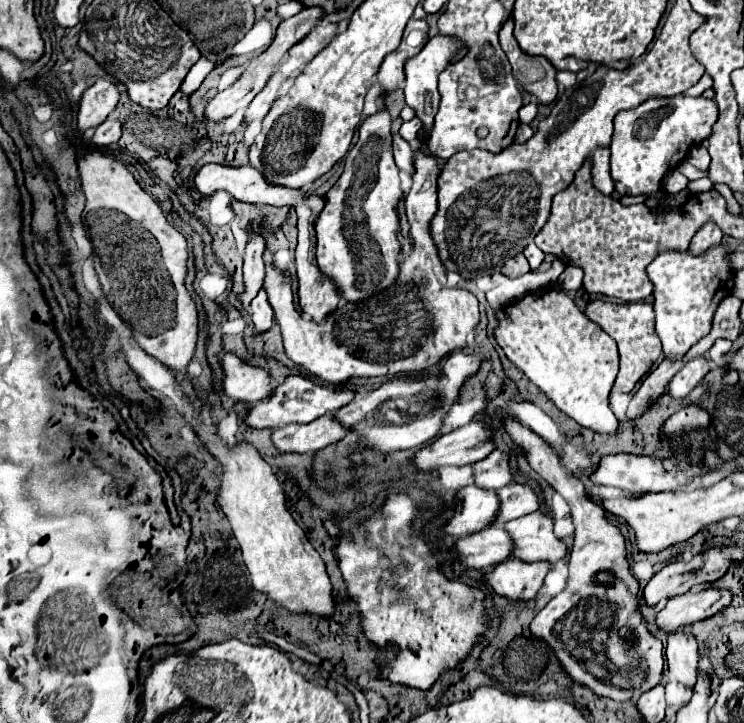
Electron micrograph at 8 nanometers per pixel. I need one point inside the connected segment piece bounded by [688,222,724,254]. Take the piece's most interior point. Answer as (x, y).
(709, 234)

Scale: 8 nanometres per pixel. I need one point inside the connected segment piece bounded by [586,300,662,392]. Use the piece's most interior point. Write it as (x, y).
(632, 325)

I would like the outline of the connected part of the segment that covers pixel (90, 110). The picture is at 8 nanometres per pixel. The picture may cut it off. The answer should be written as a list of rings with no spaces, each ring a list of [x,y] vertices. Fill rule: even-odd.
[[[100,78],[96,80],[82,96],[78,110],[78,128],[88,130],[92,126],[100,126],[102,120],[116,108],[120,100],[120,90],[114,82]]]

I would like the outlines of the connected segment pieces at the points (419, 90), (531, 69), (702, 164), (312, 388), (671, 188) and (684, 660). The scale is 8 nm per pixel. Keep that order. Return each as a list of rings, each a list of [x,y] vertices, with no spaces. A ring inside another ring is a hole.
[[[436,34],[428,40],[428,44],[416,54],[412,56],[406,66],[404,66],[404,96],[406,96],[406,104],[412,106],[416,110],[416,116],[422,120],[424,128],[432,128],[434,124],[434,116],[438,112],[438,104],[440,104],[440,94],[438,94],[438,76],[440,72],[448,66],[454,64],[456,60],[462,60],[462,56],[468,52],[466,44],[454,36],[444,36],[444,34]]]
[[[512,16],[500,30],[500,46],[506,52],[514,78],[520,86],[524,86],[526,92],[534,94],[542,104],[550,104],[558,94],[556,84],[556,70],[544,56],[530,56],[520,50],[514,34],[514,20]]]
[[[694,146],[694,148],[690,150],[688,162],[690,162],[690,164],[694,164],[696,168],[700,168],[700,170],[708,170],[708,166],[710,166],[708,150],[706,150],[704,146]]]
[[[288,376],[284,380],[284,384],[280,384],[274,390],[274,394],[270,396],[268,402],[258,402],[256,406],[252,406],[250,414],[246,416],[246,424],[252,428],[280,428],[290,422],[306,424],[324,414],[340,410],[344,404],[348,404],[354,398],[354,394],[356,392],[350,388],[328,388],[328,386],[320,386],[312,380],[308,380],[304,376]]]
[[[675,169],[668,174],[668,180],[666,176],[663,181],[663,187],[665,187],[668,194],[676,194],[676,192],[686,190],[688,182],[688,178]]]
[[[678,628],[670,634],[666,644],[666,658],[670,674],[692,688],[696,684],[696,670],[698,670],[698,644],[696,638],[686,630]]]

